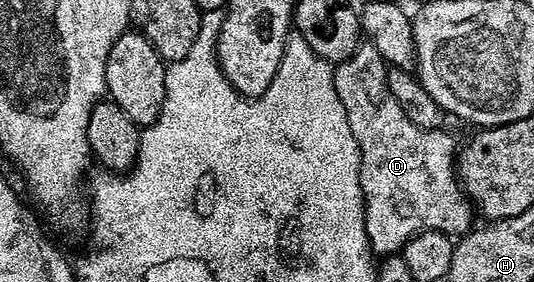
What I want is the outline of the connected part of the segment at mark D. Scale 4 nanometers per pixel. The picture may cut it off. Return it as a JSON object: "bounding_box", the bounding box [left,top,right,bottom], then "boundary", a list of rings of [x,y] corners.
{"bounding_box":[333,48,474,255],"boundary":[[[358,48],[348,61],[336,66],[333,82],[361,152],[365,230],[370,250],[374,254],[393,255],[410,237],[416,237],[426,229],[437,229],[450,235],[470,232],[474,210],[455,172],[458,149],[452,135],[444,133],[441,127],[424,129],[411,123],[411,119],[403,115],[403,107],[399,107],[389,94],[381,65],[383,58],[377,49]]]}

